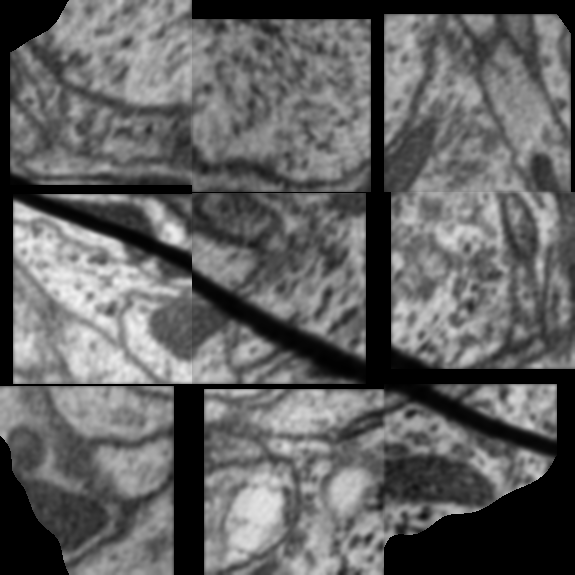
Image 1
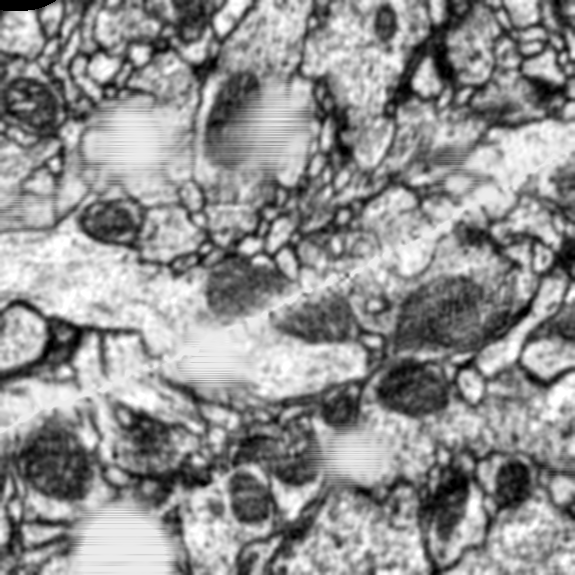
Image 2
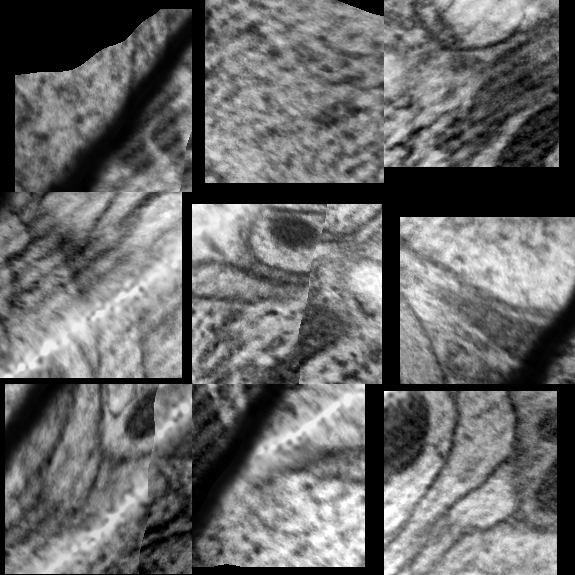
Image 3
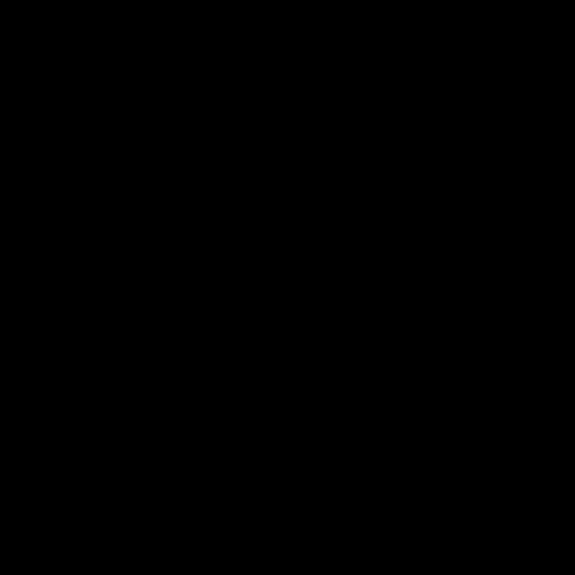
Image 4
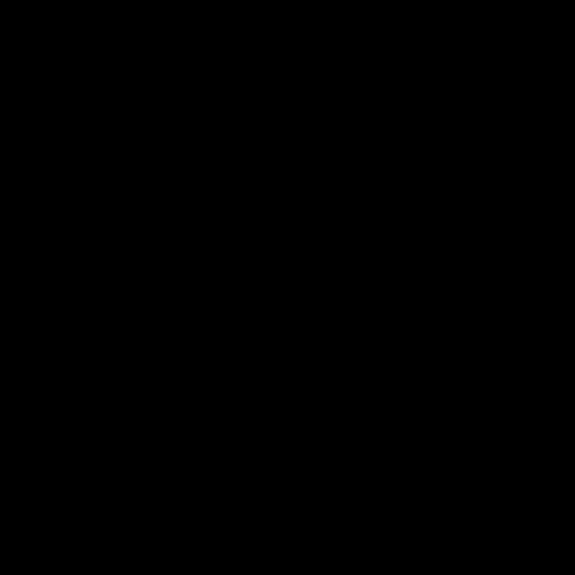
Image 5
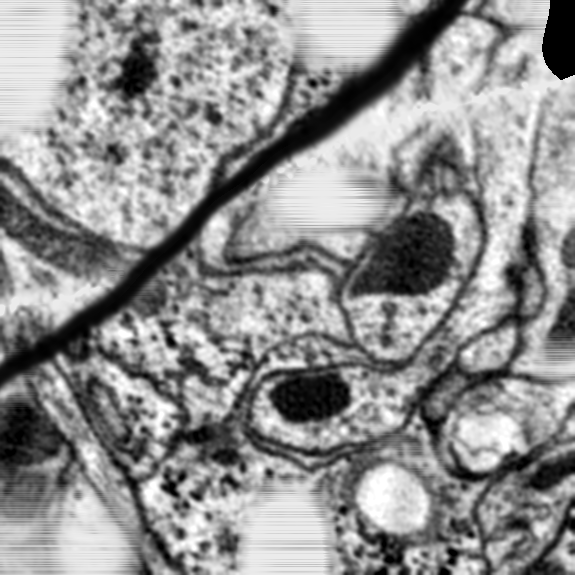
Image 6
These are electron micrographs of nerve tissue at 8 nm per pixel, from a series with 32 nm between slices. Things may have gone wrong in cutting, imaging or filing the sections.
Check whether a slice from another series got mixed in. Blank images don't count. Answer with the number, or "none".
2

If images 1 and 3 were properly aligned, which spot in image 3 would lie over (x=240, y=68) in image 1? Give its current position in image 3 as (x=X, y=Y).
(x=29, y=176)

